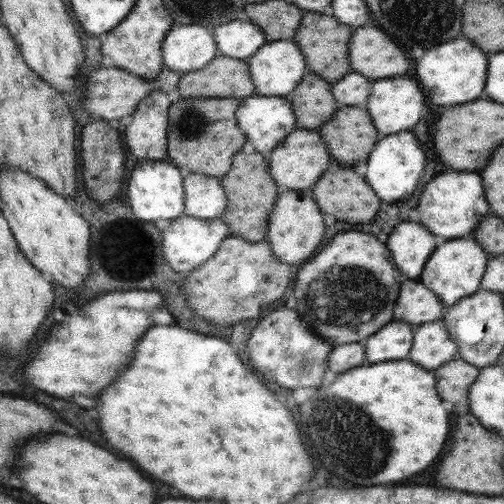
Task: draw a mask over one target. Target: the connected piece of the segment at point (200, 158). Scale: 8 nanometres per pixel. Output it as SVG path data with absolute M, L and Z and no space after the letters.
M179 98L168 106L166 156L182 177L195 173L220 178L229 170L231 157L247 148L244 134L236 125L234 112L238 103L238 100L224 98Z

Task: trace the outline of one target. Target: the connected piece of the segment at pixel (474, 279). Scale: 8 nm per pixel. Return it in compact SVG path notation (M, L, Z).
M468 237L438 242L434 249L423 265L417 281L433 292L443 307L449 307L459 299L481 290L480 280L489 256L479 244Z

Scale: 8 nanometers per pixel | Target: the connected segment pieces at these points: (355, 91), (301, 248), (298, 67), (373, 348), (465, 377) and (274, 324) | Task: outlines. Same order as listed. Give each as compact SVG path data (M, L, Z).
M356 72L345 73L337 82L330 85L337 108L364 105L369 94L370 83L367 78Z
M281 189L275 197L271 210L267 217L266 239L269 243L273 257L283 264L302 264L305 258L309 258L315 248L319 246L325 227L319 214L319 208L315 208L315 202L309 194L303 190L287 191Z
M287 39L262 44L245 61L254 94L259 96L285 97L307 72L296 44Z
M392 320L363 340L365 362L408 359L412 334L410 324Z
M458 357L441 364L433 370L435 390L441 400L451 402L453 406L468 406L466 394L469 385L475 380L478 368L466 364Z
M285 308L270 310L249 335L247 352L253 372L263 376L271 376L275 384L281 388L305 388L319 386L321 375L327 366L329 351L332 349L315 335L308 326L298 317L295 311Z

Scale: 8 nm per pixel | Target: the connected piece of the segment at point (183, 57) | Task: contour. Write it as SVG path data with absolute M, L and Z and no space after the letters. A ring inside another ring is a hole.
M173 26L169 29L163 37L161 43L161 60L169 70L179 74L196 71L203 68L214 56L218 56L215 41L211 34L203 26Z

